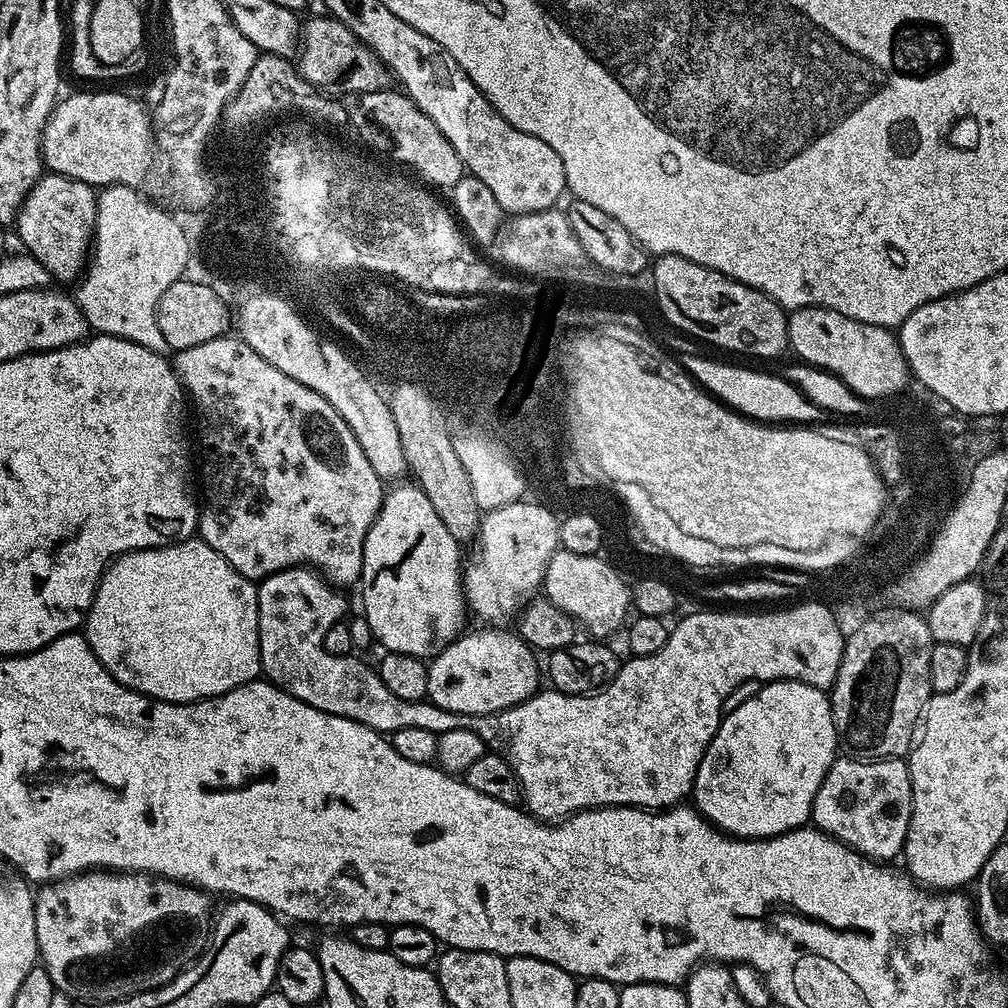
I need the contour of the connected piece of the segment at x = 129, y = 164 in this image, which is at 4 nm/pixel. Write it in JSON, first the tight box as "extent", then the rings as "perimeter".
{"extent":[40,92,157,189],"perimeter":[[[76,92],[68,96],[52,113],[47,113],[40,133],[42,164],[49,173],[69,176],[93,186],[121,184],[127,188],[143,189],[152,172],[152,151],[157,151],[152,117],[132,96],[124,92]]]}

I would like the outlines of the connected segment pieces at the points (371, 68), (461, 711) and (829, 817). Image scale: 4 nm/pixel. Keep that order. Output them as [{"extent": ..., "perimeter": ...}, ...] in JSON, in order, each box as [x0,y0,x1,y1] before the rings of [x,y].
[{"extent":[298,14,390,94],"perimeter":[[[327,14],[303,21],[299,56],[298,67],[301,76],[307,84],[311,84],[317,90],[327,90],[332,94],[340,94],[336,92],[363,94],[385,91],[390,84],[390,73],[386,65],[354,33],[346,30],[342,22]]]},{"extent":[427,626,542,718],"perimeter":[[[500,626],[481,628],[484,628],[481,632],[465,631],[457,636],[448,647],[436,653],[434,659],[428,664],[427,699],[435,704],[441,713],[457,712],[460,716],[487,718],[496,712],[513,708],[523,700],[529,700],[541,687],[542,664],[541,661],[540,664],[536,661],[537,653],[527,642],[521,640],[515,631],[503,632],[505,629]]]},{"extent":[811,758,912,862],"perimeter":[[[837,758],[814,798],[811,823],[869,860],[892,862],[904,851],[912,813],[912,787],[903,759]]]}]

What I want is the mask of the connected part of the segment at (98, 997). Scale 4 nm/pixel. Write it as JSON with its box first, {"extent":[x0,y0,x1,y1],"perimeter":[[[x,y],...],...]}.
{"extent":[34,870,214,1006],"perimeter":[[[111,870],[81,872],[78,876],[70,876],[66,880],[57,880],[43,885],[35,893],[34,899],[36,902],[34,906],[36,951],[39,963],[46,970],[46,974],[50,974],[50,982],[54,982],[56,991],[67,996],[69,1001],[89,1000],[90,1003],[100,1004],[100,1006],[106,1006],[112,1000],[125,1000],[127,996],[136,996],[139,992],[149,992],[173,980],[183,968],[188,967],[204,951],[210,935],[210,925],[214,920],[213,897],[209,893],[200,888],[192,888],[189,884],[168,880],[164,876],[151,876],[148,872],[114,872]]]}

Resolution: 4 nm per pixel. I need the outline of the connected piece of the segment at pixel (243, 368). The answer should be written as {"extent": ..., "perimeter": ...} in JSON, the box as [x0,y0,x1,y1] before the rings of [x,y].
{"extent":[174,334,386,586],"perimeter":[[[232,334],[218,336],[213,341],[199,343],[198,346],[177,351],[174,356],[174,367],[176,377],[180,379],[180,384],[184,387],[191,407],[193,404],[197,414],[200,415],[200,464],[198,460],[198,468],[199,471],[201,468],[204,473],[201,476],[199,473],[198,484],[199,487],[200,484],[204,487],[204,496],[202,492],[198,525],[199,539],[207,542],[214,550],[218,550],[222,554],[222,558],[226,558],[226,562],[230,562],[230,566],[234,566],[238,575],[253,582],[265,580],[278,570],[307,566],[317,569],[320,575],[333,586],[355,585],[362,574],[366,534],[378,518],[384,501],[386,484],[378,474],[374,474],[374,466],[370,466],[362,446],[358,446],[358,438],[354,438],[354,434],[348,423],[342,418],[342,414],[338,414],[338,410],[334,410],[334,406],[330,406],[330,402],[326,402],[326,398],[322,398],[322,394],[302,386],[302,382],[290,378],[290,374],[282,374],[282,370],[278,370],[278,366],[270,366],[270,362],[266,362],[266,358],[262,358],[262,354],[258,354],[258,350],[250,350],[250,346],[246,346],[244,340]]]}

